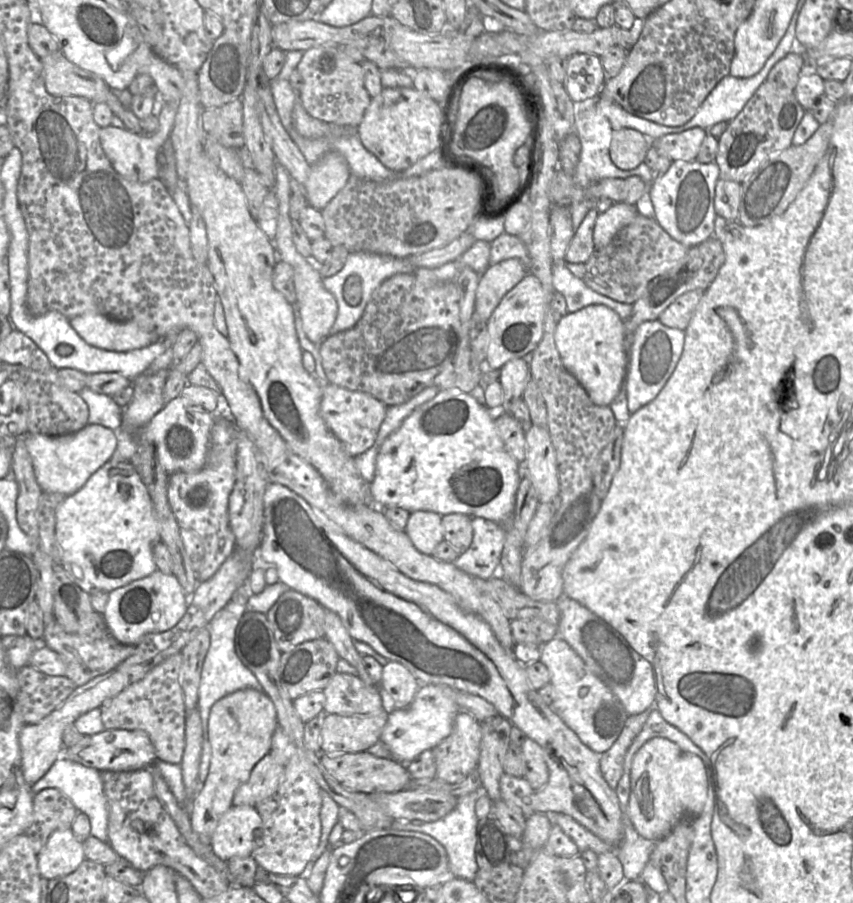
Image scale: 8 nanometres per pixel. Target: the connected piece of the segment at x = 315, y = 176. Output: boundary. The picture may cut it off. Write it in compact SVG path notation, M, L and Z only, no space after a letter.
M338 152L325 154L310 167L309 177L304 184L307 203L321 211L349 178L350 169L346 158Z

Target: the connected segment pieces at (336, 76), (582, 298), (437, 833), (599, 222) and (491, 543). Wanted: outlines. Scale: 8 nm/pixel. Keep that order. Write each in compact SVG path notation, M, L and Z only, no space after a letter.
M320 45L303 52L296 70L303 78L303 86L297 91L298 99L307 113L322 121L339 126L358 127L371 97L364 86L361 63L341 54L338 45Z
M554 261L552 265L552 282L556 292L563 294L567 303L568 313L578 311L588 305L603 304L613 309L622 320L632 312L632 304L621 303L599 294L589 288L583 279L574 276L566 261Z
M475 791L458 797L454 809L443 818L413 825L408 819L395 819L391 828L405 831L417 831L436 839L446 850L448 856L449 876L473 882L479 869L475 858L477 816L475 803L482 791Z
M614 203L607 211L598 215L593 232L595 249L608 245L616 234L629 225L639 214L635 205Z
M472 517L472 526L473 538L469 548L452 563L470 575L488 580L499 572L507 529L503 525L481 517Z

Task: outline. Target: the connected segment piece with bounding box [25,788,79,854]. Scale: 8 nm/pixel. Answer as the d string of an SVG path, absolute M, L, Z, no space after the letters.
M47 788L38 792L33 798L31 824L25 832L34 851L39 854L55 831L70 829L78 813L60 790Z

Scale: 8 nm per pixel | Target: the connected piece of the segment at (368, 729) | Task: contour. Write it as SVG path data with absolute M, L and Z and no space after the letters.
M384 708L366 715L326 714L320 734L321 753L338 756L367 751L380 740L389 714Z

